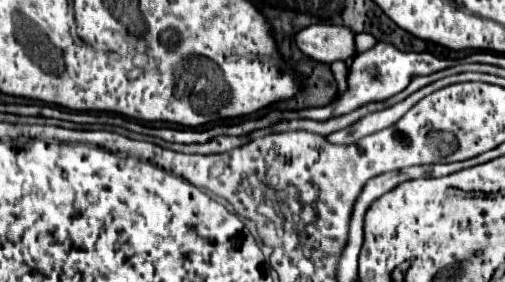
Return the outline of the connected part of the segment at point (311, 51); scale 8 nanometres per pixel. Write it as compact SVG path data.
M315 24L301 30L297 36L297 46L309 58L331 64L337 60L347 60L357 54L355 32L347 26Z

